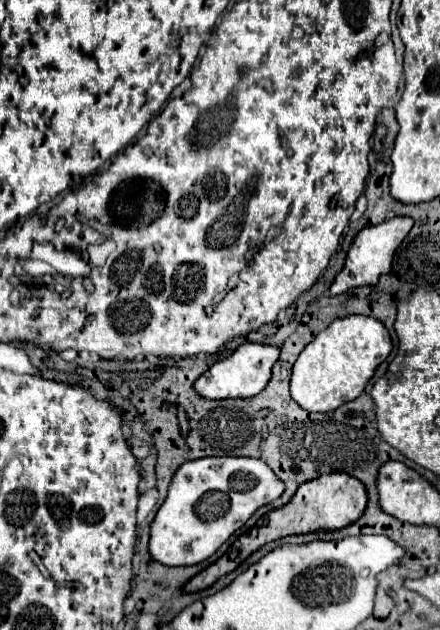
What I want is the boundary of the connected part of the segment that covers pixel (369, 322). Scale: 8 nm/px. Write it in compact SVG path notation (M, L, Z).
M345 316L333 320L325 330L321 330L311 344L299 354L295 366L293 366L293 376L291 376L291 398L309 412L333 412L345 402L355 400L375 374L377 366L389 356L393 344L387 328L371 316Z

